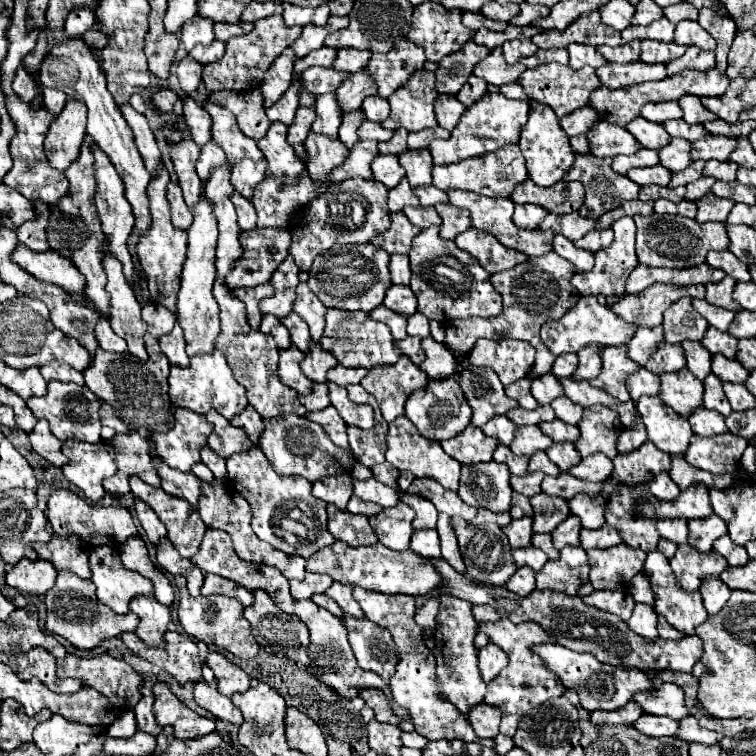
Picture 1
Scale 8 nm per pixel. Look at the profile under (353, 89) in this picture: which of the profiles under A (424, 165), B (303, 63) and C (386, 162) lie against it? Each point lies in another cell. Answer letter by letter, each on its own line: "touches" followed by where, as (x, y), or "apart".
A: apart
B: apart
C: apart

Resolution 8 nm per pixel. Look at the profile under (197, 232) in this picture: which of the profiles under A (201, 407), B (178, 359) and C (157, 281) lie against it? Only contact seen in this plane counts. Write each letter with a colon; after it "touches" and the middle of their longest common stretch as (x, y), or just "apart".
A: touches (202, 352)
B: touches (183, 338)
C: touches (181, 272)

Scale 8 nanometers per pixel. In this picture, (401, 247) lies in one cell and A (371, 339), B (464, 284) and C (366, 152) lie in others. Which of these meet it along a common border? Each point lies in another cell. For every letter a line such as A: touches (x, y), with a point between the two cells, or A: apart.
A: apart
B: touches (412, 240)
C: apart

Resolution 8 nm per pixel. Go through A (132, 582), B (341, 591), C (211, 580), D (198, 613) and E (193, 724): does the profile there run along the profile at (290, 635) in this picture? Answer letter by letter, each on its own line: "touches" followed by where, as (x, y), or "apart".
A: apart
B: apart
C: touches (252, 602)
D: touches (250, 627)
E: apart

